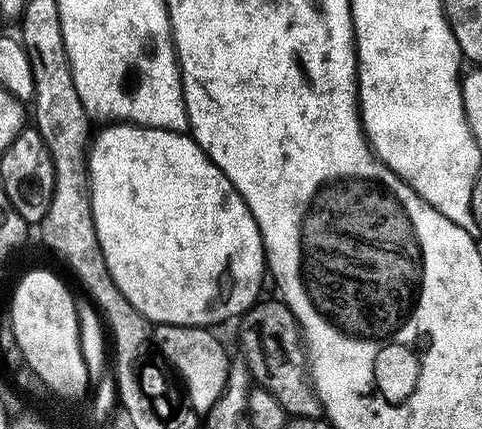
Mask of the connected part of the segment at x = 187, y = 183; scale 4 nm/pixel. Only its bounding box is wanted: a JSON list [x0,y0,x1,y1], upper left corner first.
[88,124,266,328]

